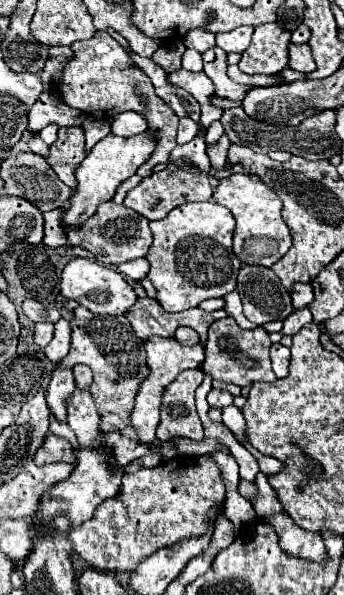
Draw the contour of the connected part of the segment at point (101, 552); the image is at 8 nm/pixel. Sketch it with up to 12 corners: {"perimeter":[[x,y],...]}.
{"perimeter":[[210,455],[125,473],[119,494],[72,527],[74,551],[132,571],[204,535],[224,505]]}

